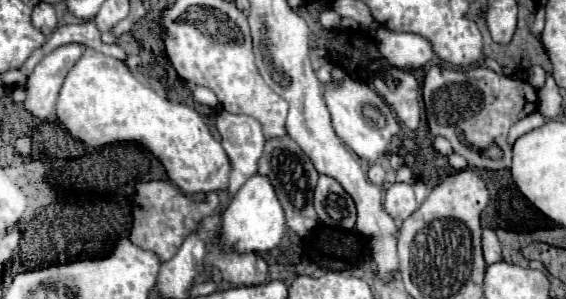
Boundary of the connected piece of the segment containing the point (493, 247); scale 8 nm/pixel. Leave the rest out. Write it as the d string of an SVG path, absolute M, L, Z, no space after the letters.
M484 228L482 230L482 250L484 250L486 264L494 264L494 262L500 262L502 260L500 242L498 242L494 230L490 230L490 228Z

